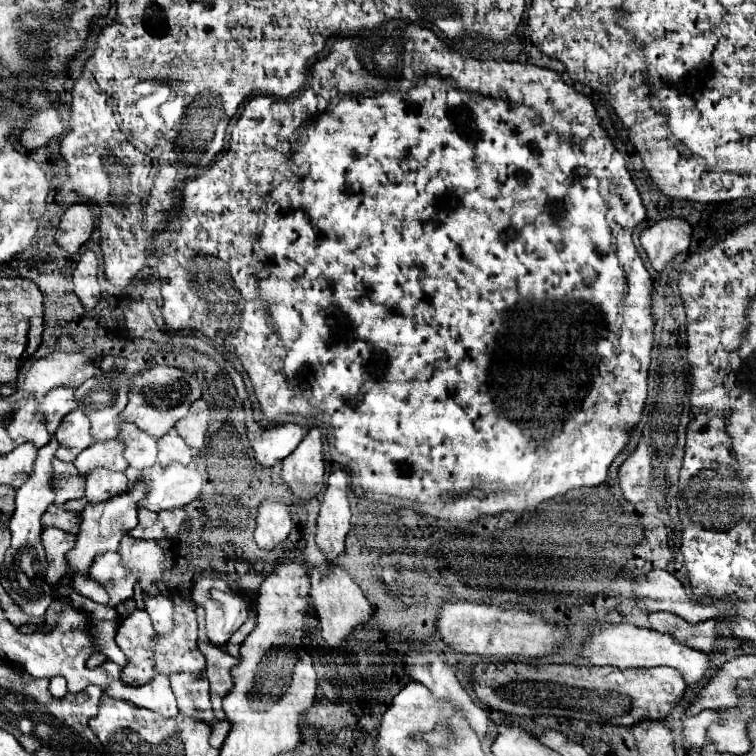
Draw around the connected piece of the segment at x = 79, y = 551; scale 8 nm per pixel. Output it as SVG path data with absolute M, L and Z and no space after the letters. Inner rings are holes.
M136 484L132 490L126 490L122 494L116 494L114 498L100 502L100 504L86 504L86 510L82 514L82 528L78 532L76 548L68 552L68 564L70 570L62 578L62 584L70 584L70 578L74 572L88 574L88 568L92 564L92 558L102 552L116 552L118 544L122 540L124 532L130 532L138 524L138 502L142 500L142 484Z

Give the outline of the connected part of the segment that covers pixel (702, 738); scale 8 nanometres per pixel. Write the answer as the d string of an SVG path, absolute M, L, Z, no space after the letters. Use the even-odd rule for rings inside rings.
M702 710L700 714L686 716L682 720L684 736L686 736L684 746L700 750L704 744L708 744L708 734L706 734L708 726L718 724L718 722L722 722L722 712L720 710Z

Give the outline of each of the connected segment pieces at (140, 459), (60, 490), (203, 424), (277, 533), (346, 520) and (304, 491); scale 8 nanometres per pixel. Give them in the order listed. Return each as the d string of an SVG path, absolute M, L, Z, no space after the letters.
M120 424L120 436L124 438L126 450L124 458L136 470L144 470L156 462L158 456L158 440L138 430L134 424Z
M78 472L60 474L54 484L56 484L56 504L64 504L66 500L72 500L72 498L84 498L86 478L82 478L82 474Z
M196 400L190 406L190 412L186 414L186 418L182 418L176 424L176 430L186 440L186 444L190 448L202 448L204 446L204 438L206 438L206 432L208 432L206 402L204 400Z
M264 500L256 510L254 540L260 548L272 550L282 544L292 530L292 512L288 504Z
M344 470L328 474L328 486L320 504L316 526L316 544L332 562L344 550L344 538L350 530L350 502L348 502L348 476Z
M312 426L300 446L282 460L282 480L292 488L294 496L312 500L324 480L322 462L322 430Z

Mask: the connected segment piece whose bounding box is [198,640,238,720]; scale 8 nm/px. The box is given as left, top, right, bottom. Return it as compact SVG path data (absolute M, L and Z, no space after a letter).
M200 640L200 650L206 656L206 676L210 680L210 698L212 698L212 706L214 706L214 716L218 720L224 718L224 710L220 710L220 704L224 700L224 696L228 694L228 690L234 686L234 678L230 674L230 670L238 664L238 658L230 656L224 648L208 642L208 640Z

